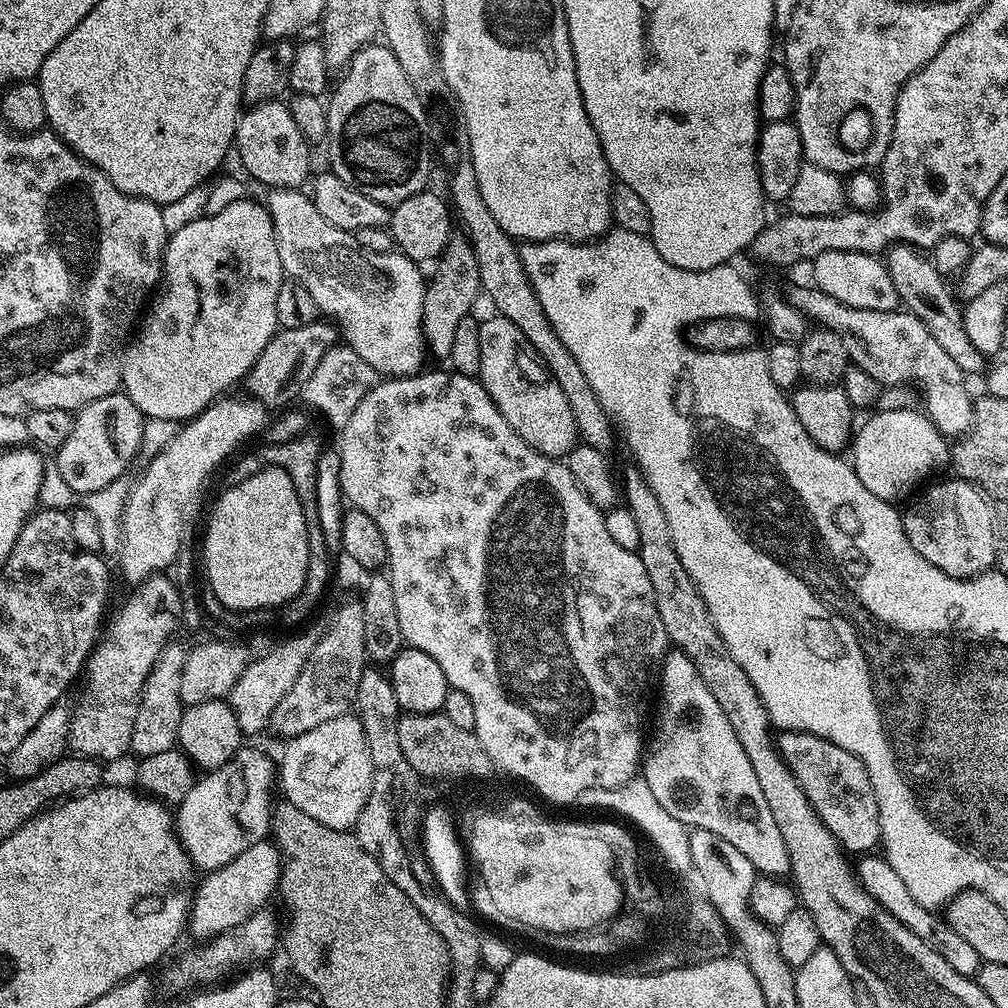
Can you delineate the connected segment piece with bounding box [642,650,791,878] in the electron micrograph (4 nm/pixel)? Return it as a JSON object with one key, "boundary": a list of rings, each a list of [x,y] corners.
{"boundary":[[[672,650],[665,656],[658,673],[658,692],[659,688],[660,721],[656,724],[656,733],[653,736],[651,733],[642,760],[642,779],[650,786],[654,798],[658,798],[658,806],[678,818],[681,826],[692,824],[693,829],[708,830],[725,839],[749,858],[757,873],[785,877],[791,871],[786,844],[779,833],[778,822],[774,822],[774,814],[770,814],[766,794],[762,794],[762,786],[758,786],[754,766],[750,766],[750,758],[746,758],[746,750],[742,750],[742,742],[738,742],[738,734],[734,734],[722,706],[718,706],[714,694],[685,652]]]}

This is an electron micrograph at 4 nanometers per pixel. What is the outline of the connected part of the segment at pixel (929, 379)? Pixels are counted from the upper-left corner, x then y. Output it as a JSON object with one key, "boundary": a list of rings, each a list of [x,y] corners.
{"boundary":[[[815,286],[792,288],[786,292],[786,298],[799,310],[805,320],[813,325],[834,330],[834,334],[838,334],[838,338],[842,338],[846,346],[849,361],[855,367],[866,370],[866,374],[870,374],[870,378],[874,378],[881,386],[915,386],[918,389],[919,399],[921,401],[924,399],[922,405],[924,415],[945,438],[959,438],[968,431],[968,427],[972,425],[974,400],[973,397],[968,397],[968,384],[964,381],[967,380],[966,374],[958,366],[958,362],[954,362],[954,358],[950,358],[950,354],[946,354],[946,350],[942,350],[938,342],[934,342],[934,334],[930,334],[930,330],[926,330],[926,326],[922,326],[920,319],[912,312],[907,310],[879,312],[851,308],[838,302],[838,298],[830,298],[830,294]]]}

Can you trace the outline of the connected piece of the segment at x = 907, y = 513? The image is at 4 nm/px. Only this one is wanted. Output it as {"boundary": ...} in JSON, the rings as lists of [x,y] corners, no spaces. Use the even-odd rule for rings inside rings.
{"boundary":[[[951,479],[941,484],[929,483],[919,493],[921,496],[908,509],[903,509],[904,533],[910,546],[914,546],[930,566],[938,566],[938,570],[959,580],[970,580],[997,563],[998,543],[992,529],[994,508],[973,484]]]}

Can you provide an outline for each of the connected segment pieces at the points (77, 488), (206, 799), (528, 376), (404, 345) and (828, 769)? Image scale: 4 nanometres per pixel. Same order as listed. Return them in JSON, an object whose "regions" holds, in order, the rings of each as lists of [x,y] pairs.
{"regions":[[[[117,390],[106,398],[98,398],[87,404],[85,408],[79,409],[74,416],[74,430],[70,430],[70,438],[62,442],[62,446],[54,454],[54,467],[56,473],[70,486],[74,494],[87,494],[100,492],[106,486],[110,486],[115,480],[121,479],[124,471],[132,464],[135,456],[141,455],[140,443],[144,437],[144,413],[134,406],[134,402],[123,391]]],[[[248,746],[241,747],[240,751],[232,757],[230,762],[226,762],[220,768],[211,769],[207,774],[201,775],[194,787],[186,794],[186,798],[178,805],[174,812],[174,831],[180,837],[180,844],[188,851],[188,857],[191,858],[193,865],[197,869],[201,868],[201,873],[207,874],[218,870],[222,866],[226,866],[234,858],[238,858],[238,854],[242,854],[242,850],[246,850],[250,846],[254,846],[259,840],[265,839],[269,835],[272,827],[272,809],[274,807],[274,799],[272,800],[272,788],[274,792],[274,781],[277,779],[278,772],[274,767],[274,760],[268,756],[263,756],[260,752]]],[[[493,315],[493,320],[484,320],[480,325],[480,341],[482,342],[482,383],[484,389],[490,394],[494,406],[510,422],[512,429],[522,438],[522,442],[529,444],[534,450],[553,458],[567,457],[568,453],[578,443],[576,419],[570,410],[570,402],[566,402],[566,394],[562,394],[562,386],[554,382],[547,366],[540,355],[526,342],[522,330],[514,326],[505,316]]],[[[278,188],[267,193],[266,207],[269,214],[272,215],[272,225],[274,226],[274,234],[276,235],[276,245],[278,246],[278,258],[284,267],[285,277],[296,280],[310,294],[310,298],[314,298],[314,302],[320,307],[321,313],[329,321],[335,323],[339,335],[342,337],[343,343],[354,350],[354,354],[358,354],[358,358],[362,358],[362,362],[366,362],[381,377],[395,378],[398,376],[414,376],[417,375],[425,367],[424,356],[426,357],[426,345],[424,343],[424,331],[422,330],[422,320],[424,318],[424,290],[426,287],[426,276],[419,272],[417,261],[411,260],[399,250],[393,250],[386,254],[374,254],[366,251],[362,246],[358,246],[355,235],[346,230],[338,230],[338,226],[330,226],[330,222],[326,222],[326,218],[322,218],[322,214],[318,214],[318,206],[314,206],[314,202],[300,190],[289,190],[286,188]]],[[[781,731],[775,737],[776,749],[780,751],[780,757],[786,762],[790,774],[802,788],[802,794],[814,806],[818,818],[834,834],[834,838],[840,843],[845,853],[868,854],[873,851],[872,847],[880,844],[880,819],[878,818],[878,802],[874,790],[870,786],[870,778],[866,774],[866,766],[854,754],[842,750],[842,746],[834,746],[834,742],[826,742],[826,738],[818,738],[809,732],[785,732]]]]}

